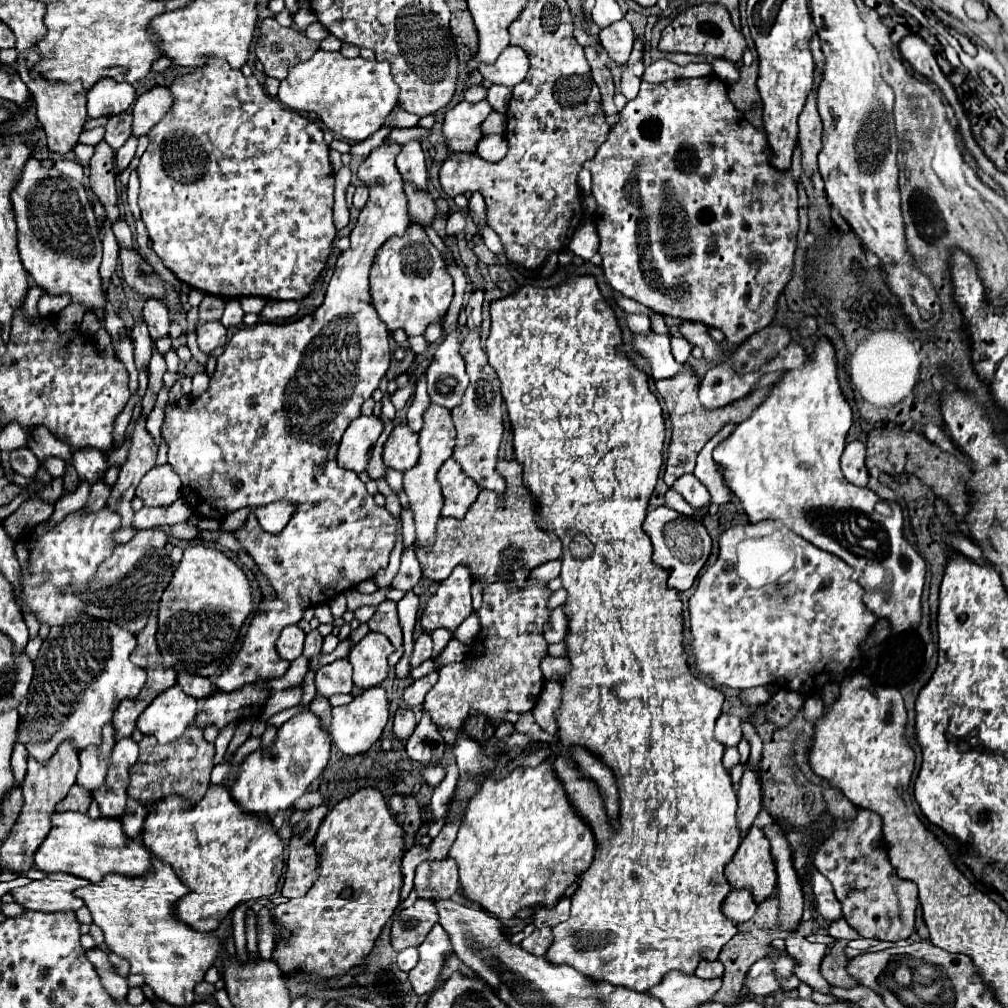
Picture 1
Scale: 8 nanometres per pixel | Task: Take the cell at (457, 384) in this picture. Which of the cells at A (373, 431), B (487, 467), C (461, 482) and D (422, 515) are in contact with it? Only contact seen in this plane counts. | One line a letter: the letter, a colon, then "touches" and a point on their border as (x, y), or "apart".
A: apart
B: touches (465, 370)
C: apart
D: touches (440, 404)

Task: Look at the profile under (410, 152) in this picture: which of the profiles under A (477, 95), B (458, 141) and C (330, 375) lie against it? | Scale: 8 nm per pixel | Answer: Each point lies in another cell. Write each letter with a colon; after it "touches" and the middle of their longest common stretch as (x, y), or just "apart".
A: apart
B: apart
C: touches (396, 166)

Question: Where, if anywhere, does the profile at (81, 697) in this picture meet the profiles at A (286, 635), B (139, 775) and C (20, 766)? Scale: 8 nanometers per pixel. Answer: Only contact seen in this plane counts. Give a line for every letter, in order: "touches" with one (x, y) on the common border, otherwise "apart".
A: apart
B: apart
C: touches (24, 747)

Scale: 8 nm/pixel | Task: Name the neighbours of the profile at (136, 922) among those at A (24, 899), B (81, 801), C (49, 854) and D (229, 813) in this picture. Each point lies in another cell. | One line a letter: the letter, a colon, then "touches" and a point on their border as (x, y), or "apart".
A: touches (79, 896)
B: apart
C: touches (127, 876)
D: touches (182, 897)

